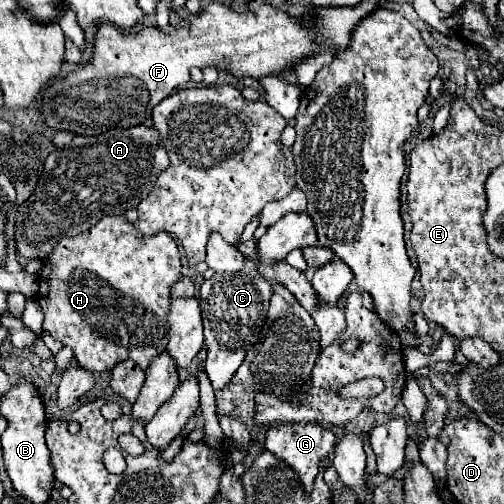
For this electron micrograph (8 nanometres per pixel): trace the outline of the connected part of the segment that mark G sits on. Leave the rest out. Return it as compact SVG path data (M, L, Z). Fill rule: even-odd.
M282 424L282 426L272 426L268 430L266 442L264 442L266 450L272 452L276 458L280 458L282 462L286 462L300 478L302 488L306 494L310 494L314 478L320 472L320 464L322 460L326 460L330 456L330 452L334 452L336 446L336 436L330 430L320 428L318 424Z

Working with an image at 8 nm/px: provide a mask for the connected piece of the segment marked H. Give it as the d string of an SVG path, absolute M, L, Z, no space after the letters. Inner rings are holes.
M104 216L96 226L92 226L88 232L82 232L78 236L72 238L62 238L56 248L50 252L50 256L46 258L42 270L38 272L38 304L42 306L44 312L44 330L48 330L56 340L60 340L64 346L70 346L74 350L74 356L78 360L78 364L90 372L110 372L116 364L120 364L122 360L134 360L144 372L148 370L148 366L152 364L154 358L158 358L162 352L166 352L166 344L168 344L168 312L170 312L170 302L172 302L172 286L180 280L180 250L178 244L174 242L172 236L168 236L168 232L158 232L154 236L142 236L130 222L126 222L126 218L122 216Z

